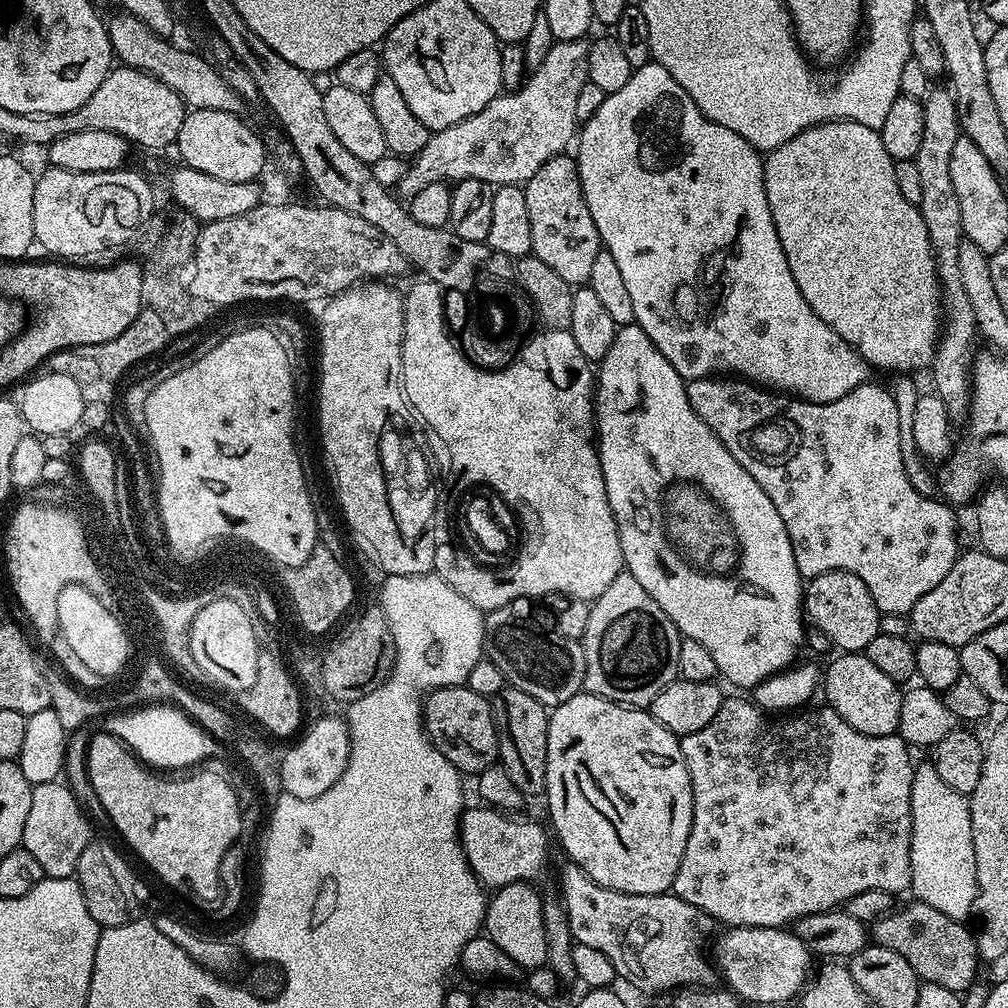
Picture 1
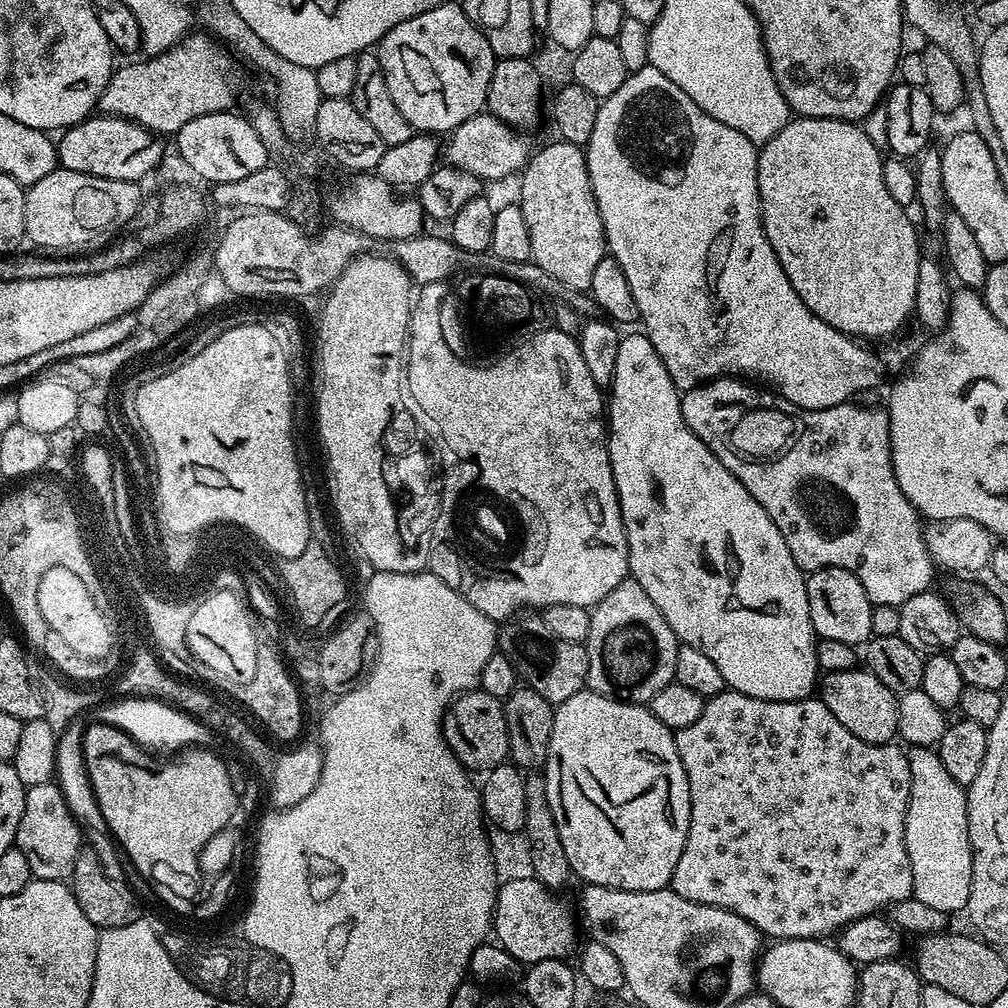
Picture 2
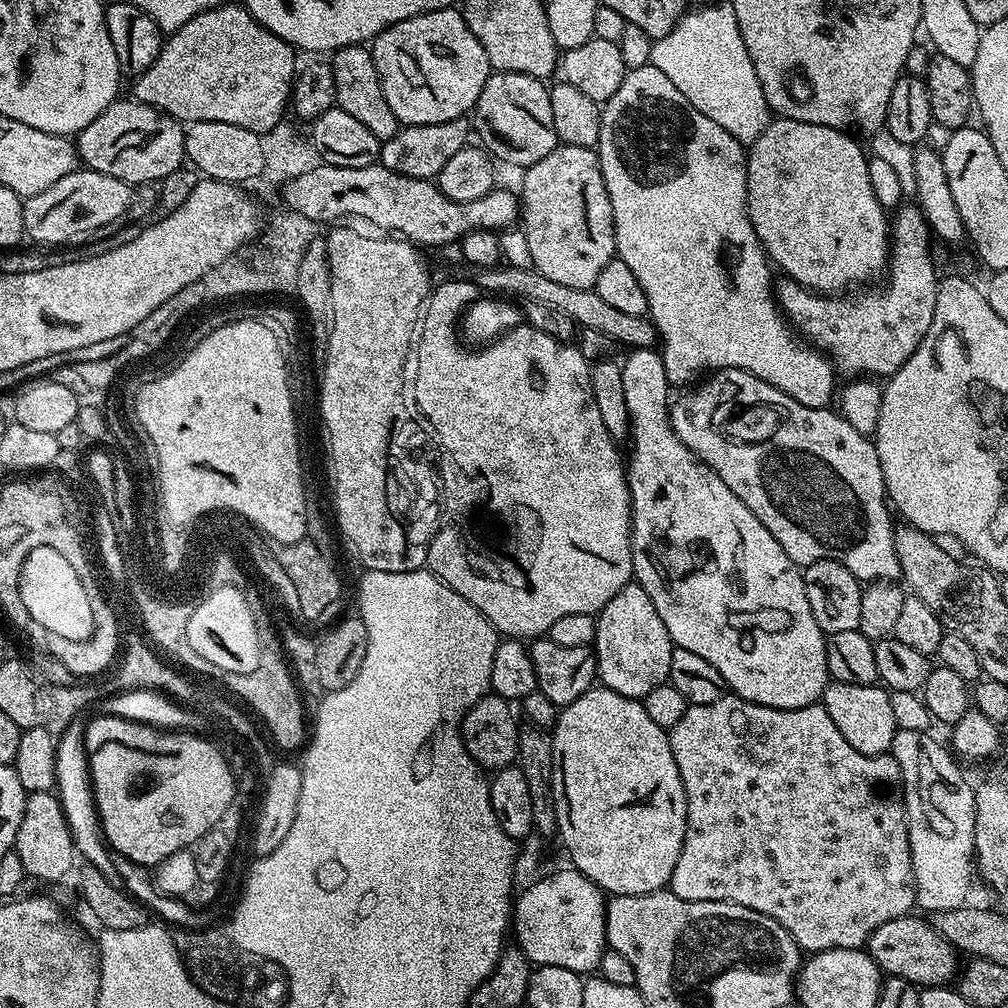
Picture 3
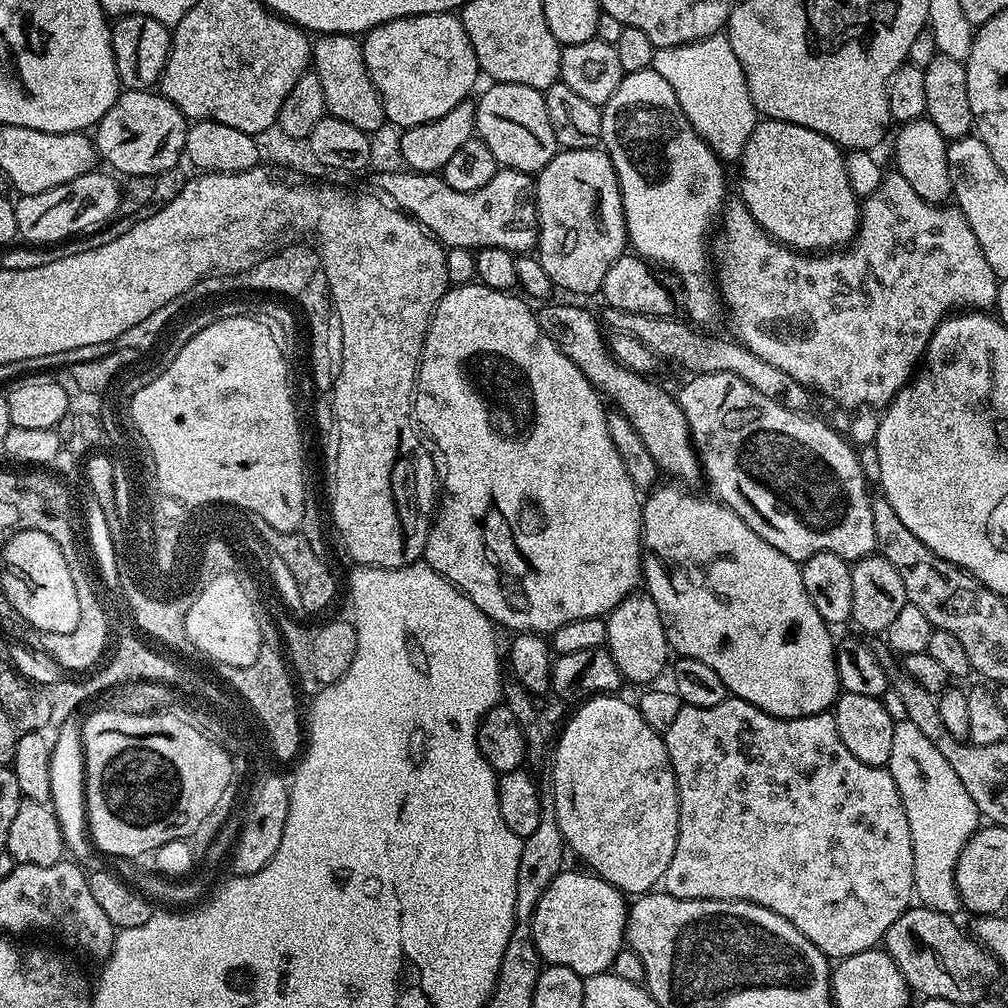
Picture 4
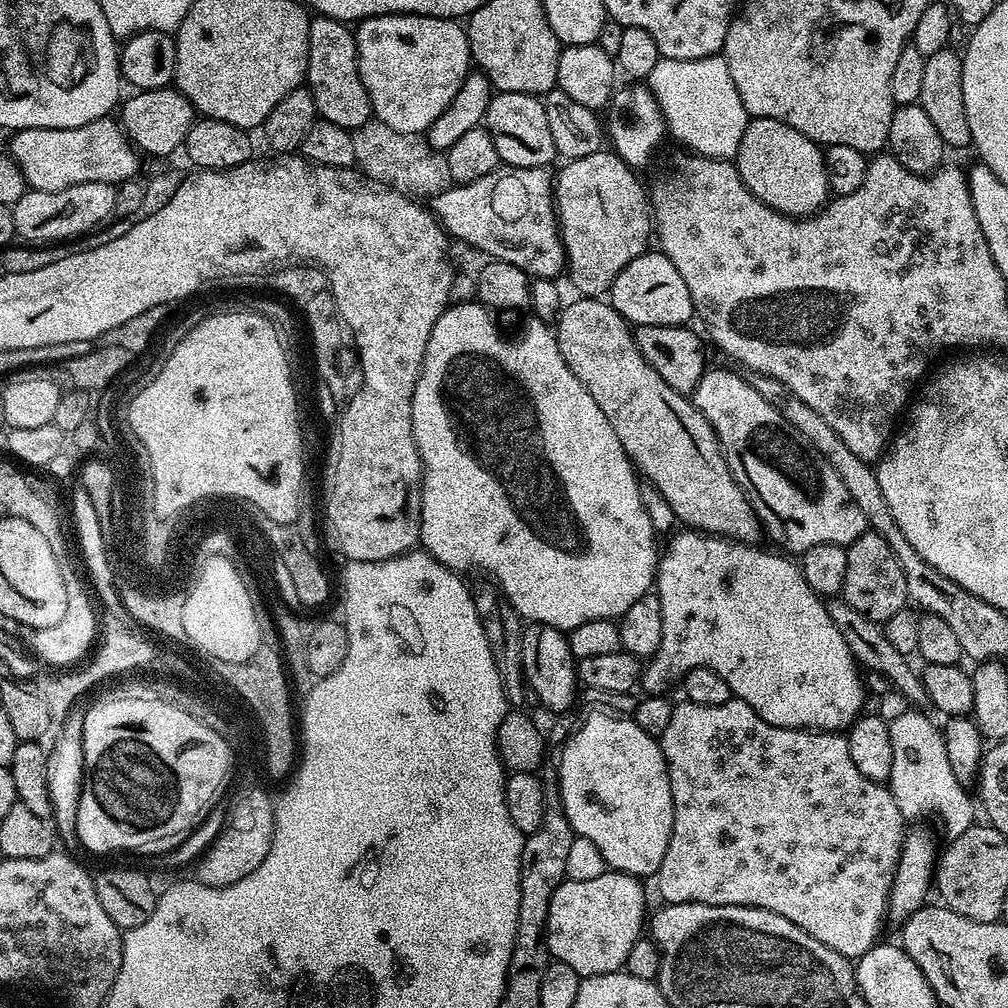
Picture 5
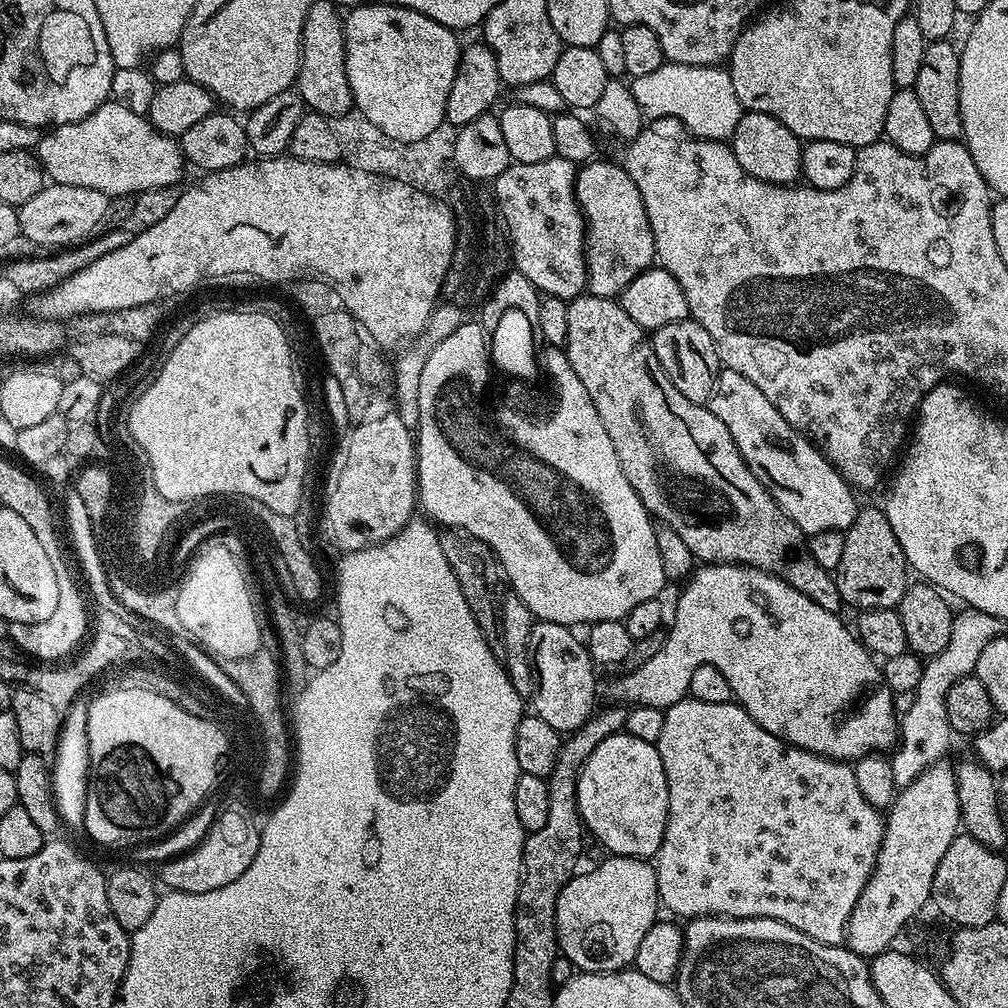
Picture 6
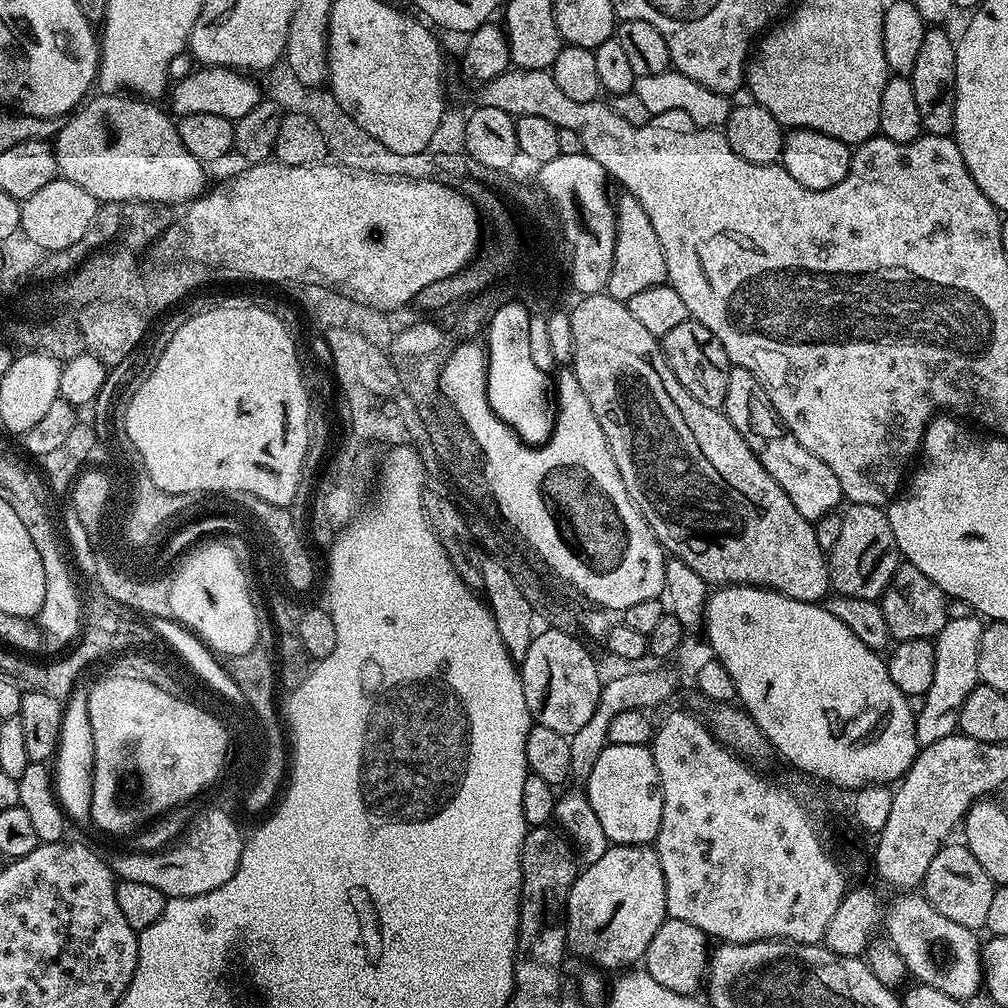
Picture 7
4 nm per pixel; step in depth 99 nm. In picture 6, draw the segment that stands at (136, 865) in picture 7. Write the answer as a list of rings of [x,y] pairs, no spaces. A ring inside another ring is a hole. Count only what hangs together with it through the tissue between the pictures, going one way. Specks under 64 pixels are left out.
[[[240,812],[229,813],[212,827],[211,835],[190,853],[182,853],[173,860],[159,865],[159,883],[174,892],[202,894],[206,890],[219,890],[220,884],[228,884],[232,876],[240,876],[254,862],[254,854],[260,845],[260,829],[252,829],[252,824],[242,822]]]

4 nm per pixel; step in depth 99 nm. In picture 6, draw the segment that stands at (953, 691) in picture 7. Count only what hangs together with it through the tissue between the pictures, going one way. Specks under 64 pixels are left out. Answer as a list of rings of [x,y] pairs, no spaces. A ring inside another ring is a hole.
[[[964,606],[953,615],[950,642],[946,642],[946,650],[925,663],[922,678],[912,693],[910,710],[906,710],[898,720],[899,747],[890,756],[897,786],[914,782],[914,778],[918,778],[918,774],[925,772],[931,764],[941,763],[947,757],[944,755],[948,752],[948,743],[954,739],[954,733],[950,718],[946,718],[946,694],[950,694],[950,686],[954,686],[954,682],[975,673],[978,657],[982,655],[986,642],[995,636],[1005,635],[1005,632],[1005,621],[994,618],[994,614],[982,614],[982,610]]]

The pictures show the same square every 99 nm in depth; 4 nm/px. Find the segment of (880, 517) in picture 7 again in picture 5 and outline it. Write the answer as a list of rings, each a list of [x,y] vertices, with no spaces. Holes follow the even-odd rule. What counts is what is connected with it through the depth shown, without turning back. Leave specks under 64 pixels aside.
[[[874,531],[864,532],[847,545],[846,554],[846,582],[842,598],[858,614],[877,622],[883,622],[894,618],[898,610],[902,610],[909,603],[908,587],[906,586],[906,574],[902,574],[902,566],[894,554],[894,550]]]

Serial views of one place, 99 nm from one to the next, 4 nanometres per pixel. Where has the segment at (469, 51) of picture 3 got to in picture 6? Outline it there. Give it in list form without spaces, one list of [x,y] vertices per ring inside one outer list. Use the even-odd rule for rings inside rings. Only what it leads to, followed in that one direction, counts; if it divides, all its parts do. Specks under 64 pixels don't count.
[[[360,4],[352,13],[344,16],[346,38],[346,78],[350,82],[352,103],[378,129],[398,142],[412,144],[425,139],[445,123],[446,98],[450,98],[450,86],[454,86],[454,74],[462,51],[461,41],[456,41],[453,29],[426,18],[418,10],[388,4]]]

